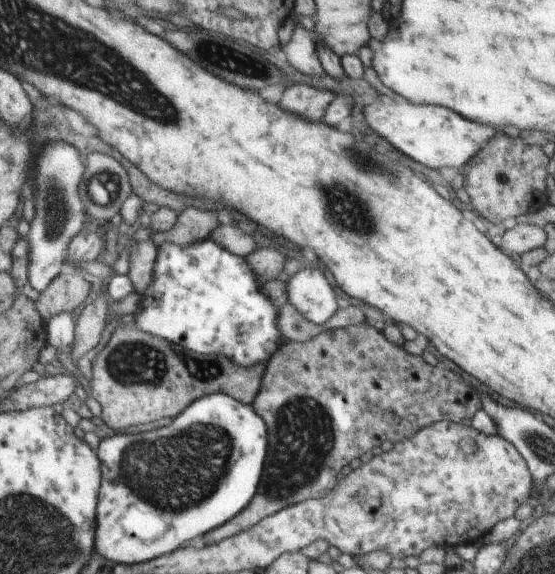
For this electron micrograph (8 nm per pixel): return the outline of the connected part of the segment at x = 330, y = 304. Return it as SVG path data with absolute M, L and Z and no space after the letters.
M312 264L310 268L301 267L286 281L285 287L286 303L296 309L300 315L310 323L319 325L321 328L326 321L332 317L332 313L336 311L336 297L334 291L330 287L330 283L326 281L326 277L322 277L322 273L318 271L318 264Z

